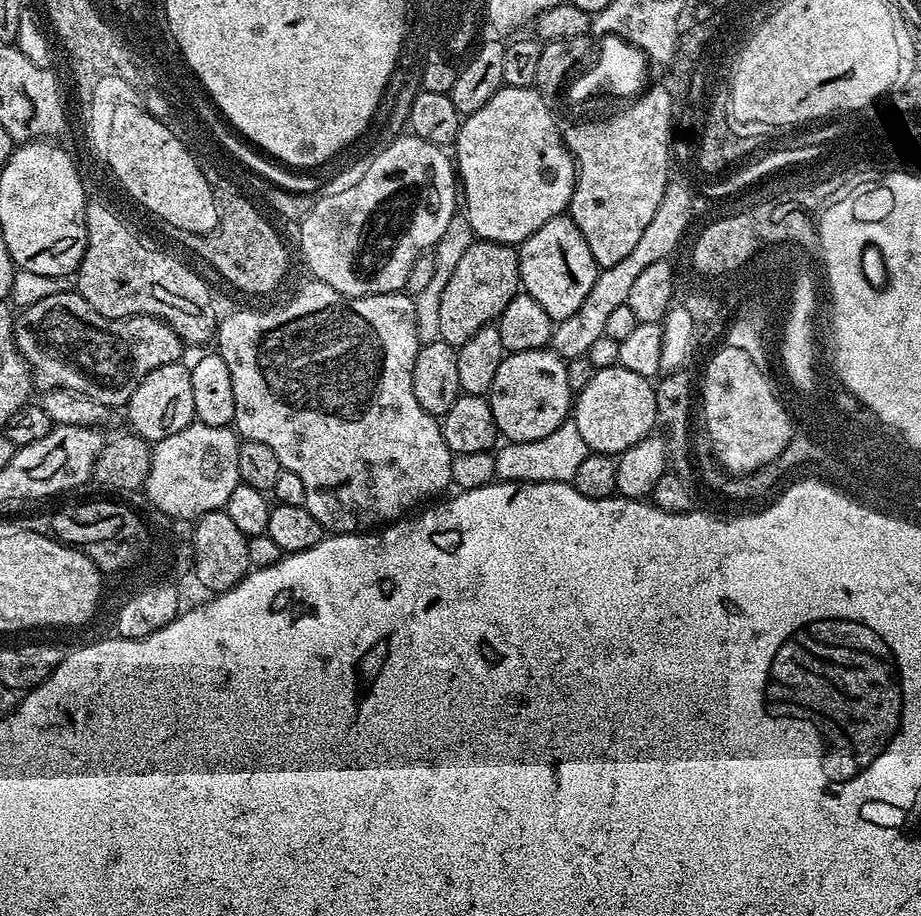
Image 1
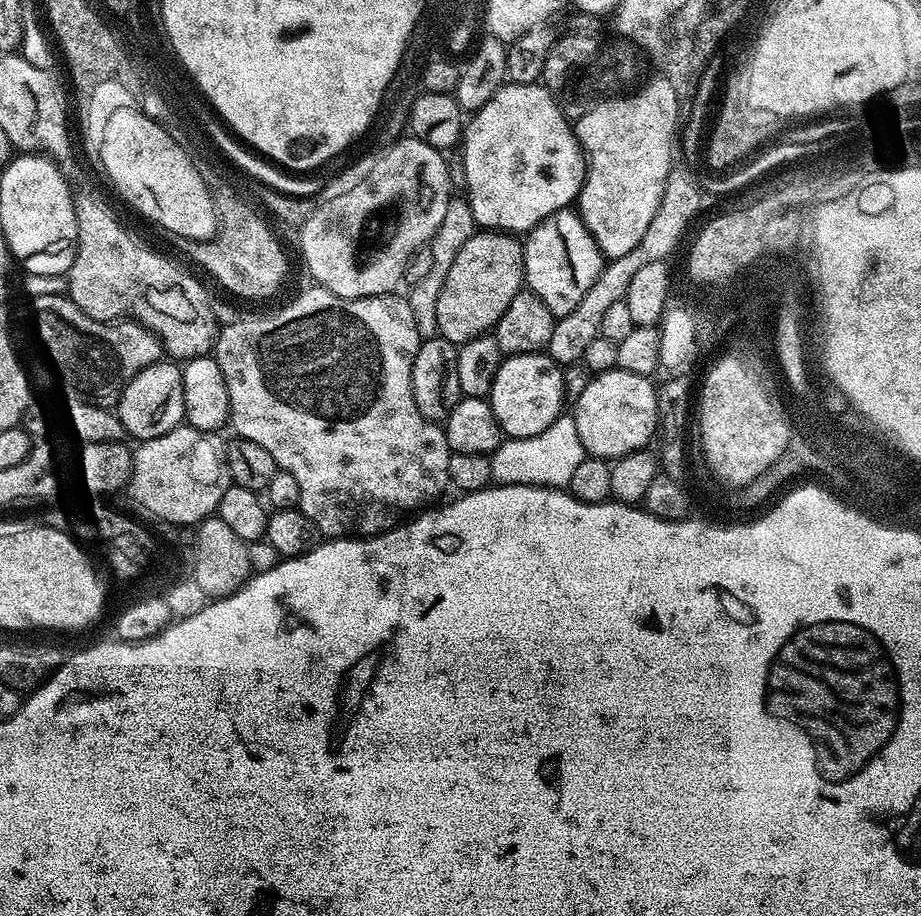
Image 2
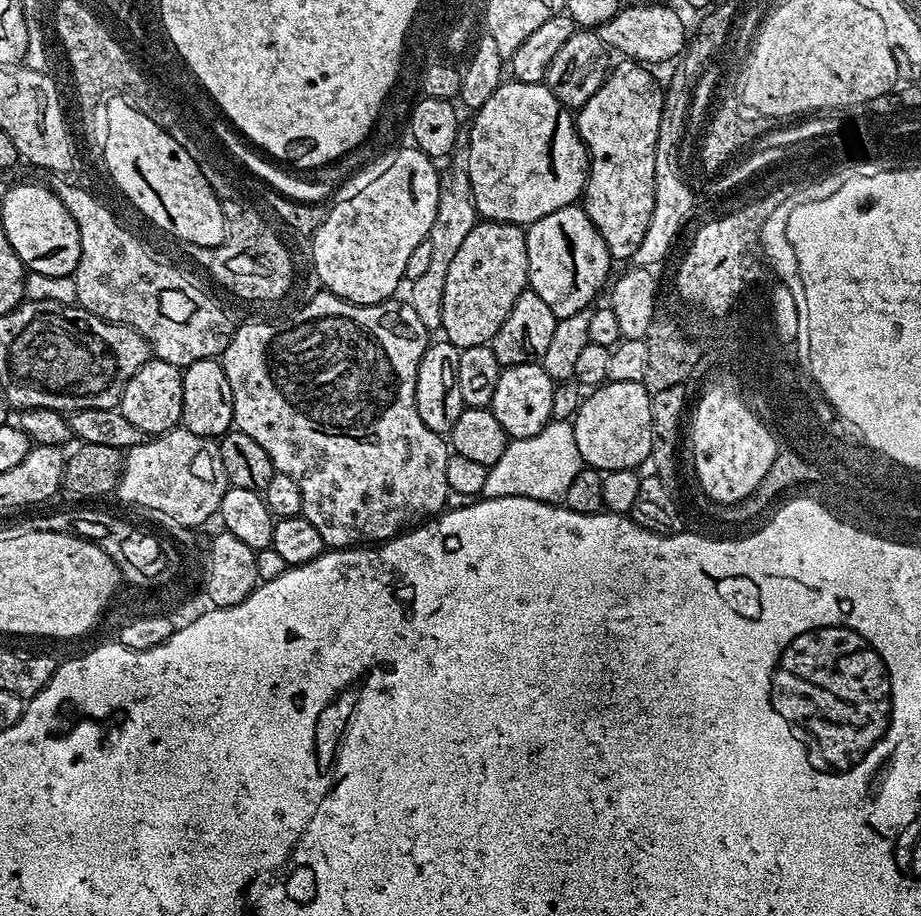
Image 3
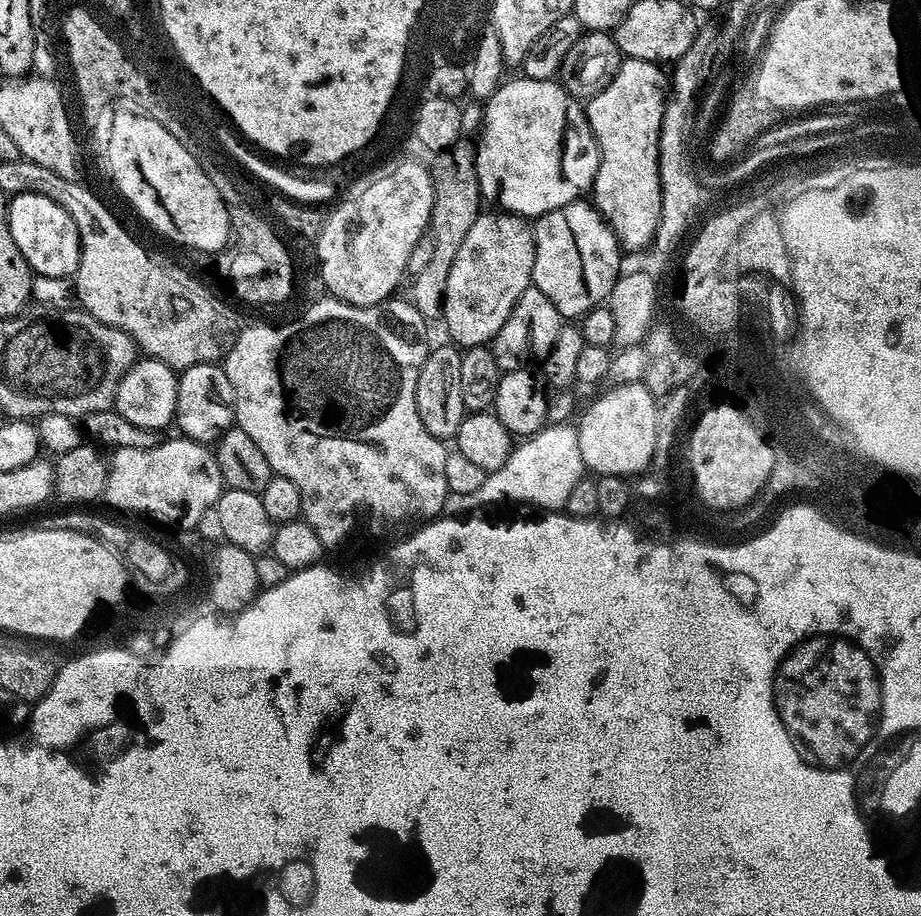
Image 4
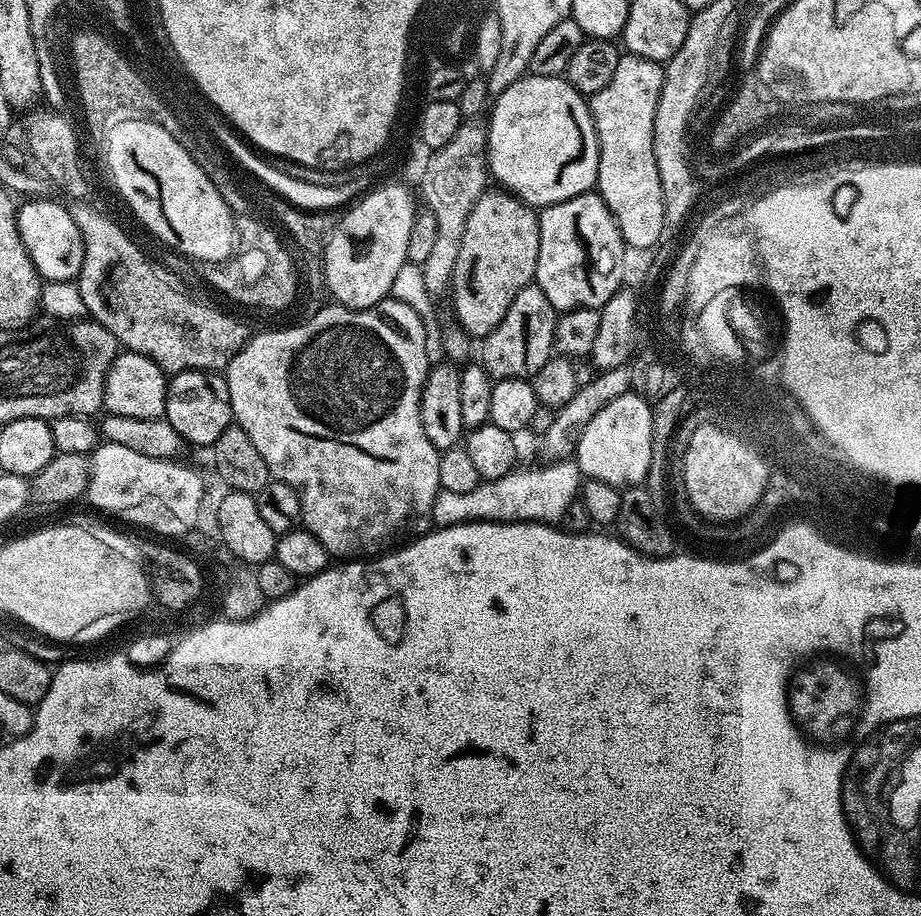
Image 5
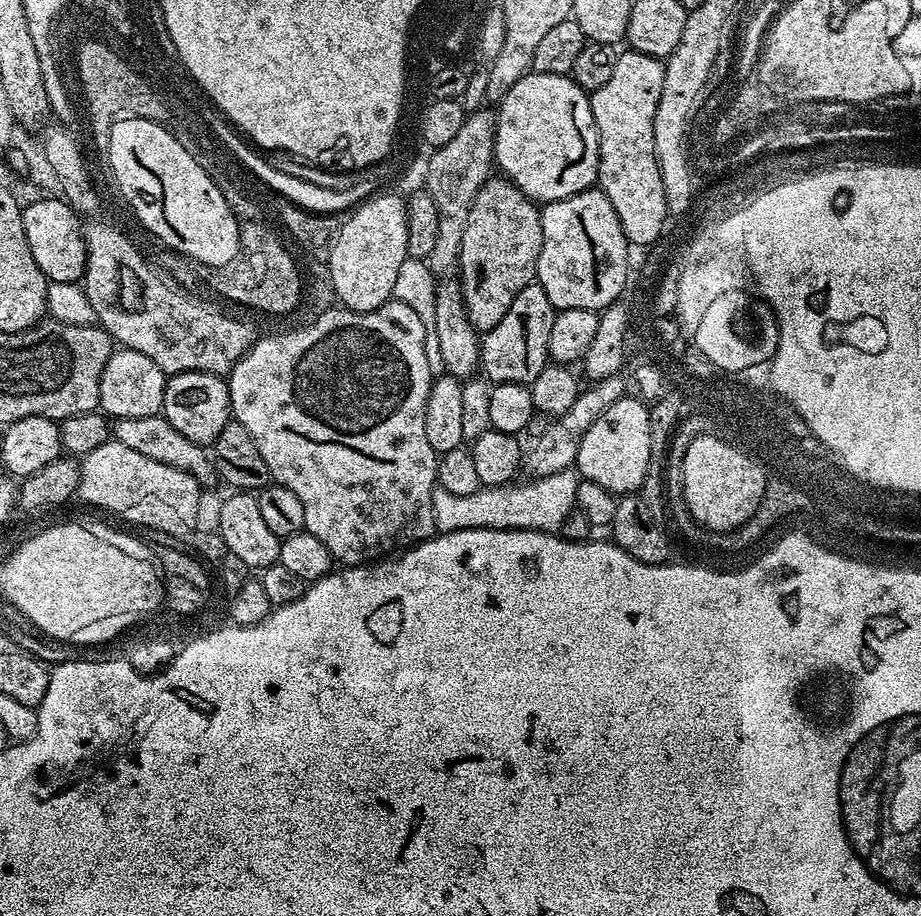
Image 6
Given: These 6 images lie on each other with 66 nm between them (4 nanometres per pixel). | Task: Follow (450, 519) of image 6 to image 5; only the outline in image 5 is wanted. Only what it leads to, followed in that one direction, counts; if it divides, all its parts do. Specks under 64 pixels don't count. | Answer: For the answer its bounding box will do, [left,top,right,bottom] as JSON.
[432,458,582,528]

